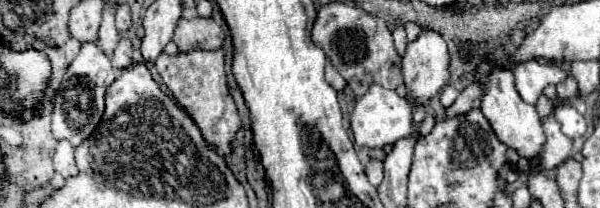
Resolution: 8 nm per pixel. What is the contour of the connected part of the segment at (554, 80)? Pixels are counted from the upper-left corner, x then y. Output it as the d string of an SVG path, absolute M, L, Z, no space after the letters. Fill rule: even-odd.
M536 60L518 64L514 70L514 82L520 98L528 104L536 104L538 96L548 84L560 84L566 78L566 72L560 66L548 66Z

